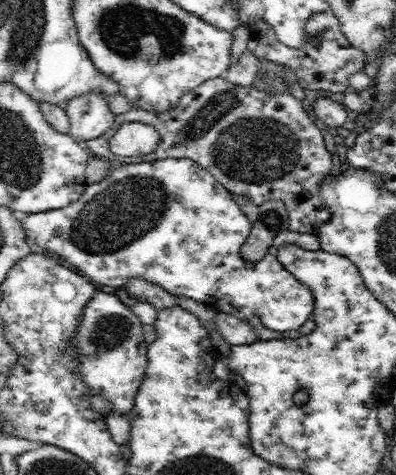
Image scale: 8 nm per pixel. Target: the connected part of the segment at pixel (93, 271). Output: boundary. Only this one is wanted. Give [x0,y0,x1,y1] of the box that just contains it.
[19,157,319,333]

